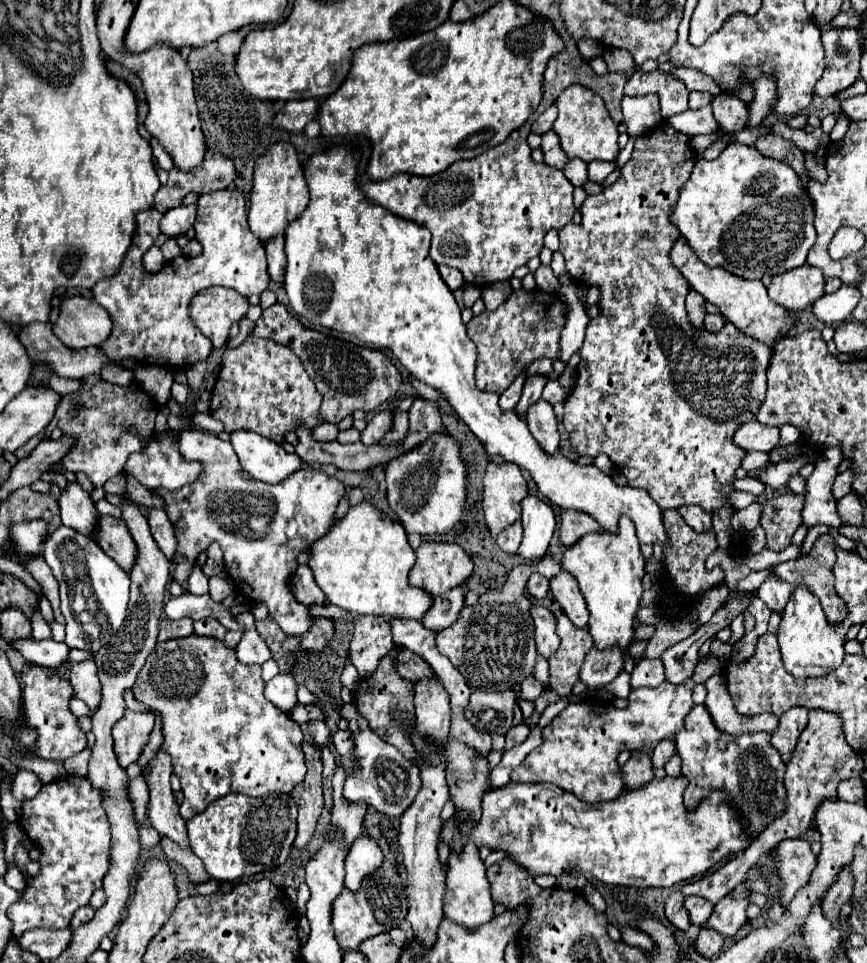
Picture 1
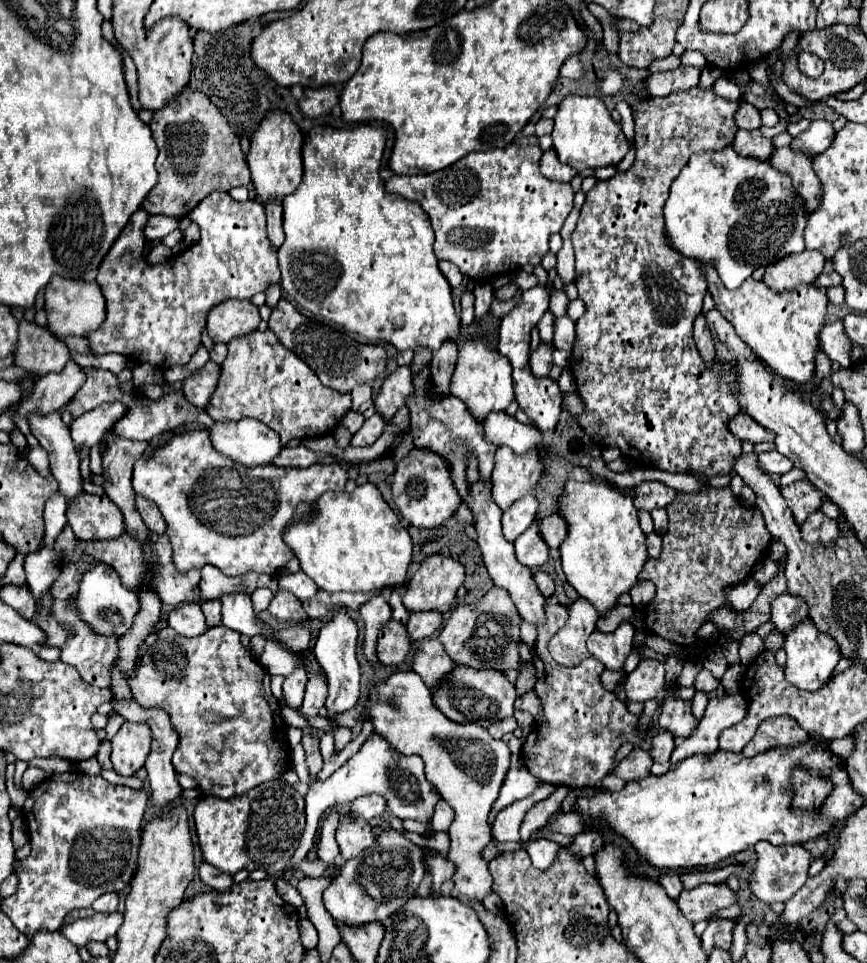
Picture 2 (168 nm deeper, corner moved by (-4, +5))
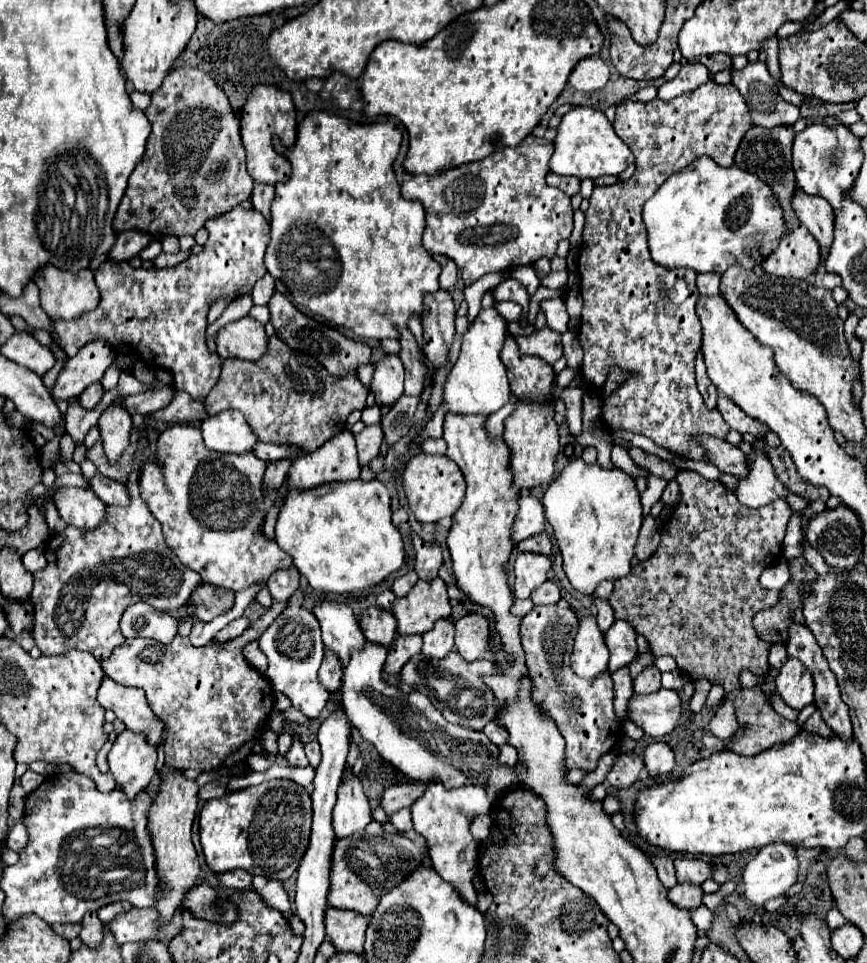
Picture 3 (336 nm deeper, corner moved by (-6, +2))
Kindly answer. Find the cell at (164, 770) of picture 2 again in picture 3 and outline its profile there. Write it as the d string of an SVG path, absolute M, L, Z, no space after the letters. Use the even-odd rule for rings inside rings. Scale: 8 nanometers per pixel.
M103 677L101 687L97 691L97 701L103 709L111 709L125 723L127 729L141 731L149 735L149 741L153 745L159 745L163 723L157 715L153 715L141 689L125 687L109 677Z

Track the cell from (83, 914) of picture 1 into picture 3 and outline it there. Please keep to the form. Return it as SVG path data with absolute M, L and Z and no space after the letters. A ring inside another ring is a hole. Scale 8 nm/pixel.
M55 923L55 925L51 925L51 927L53 927L53 931L55 931L57 935L61 935L63 939L73 939L73 937L77 937L79 931L81 931L81 923L65 923L65 925Z

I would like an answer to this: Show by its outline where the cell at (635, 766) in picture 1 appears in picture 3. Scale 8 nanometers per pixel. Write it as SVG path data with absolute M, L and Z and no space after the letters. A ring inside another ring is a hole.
M621 753L615 757L605 781L617 789L631 787L643 769L643 759L637 753Z

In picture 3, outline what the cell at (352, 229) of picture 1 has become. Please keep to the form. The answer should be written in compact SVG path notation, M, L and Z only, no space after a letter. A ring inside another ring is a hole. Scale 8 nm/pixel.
M309 111L297 125L297 139L291 147L283 147L277 137L273 139L273 147L291 163L291 177L289 177L289 181L275 185L275 199L271 205L271 221L269 221L271 235L269 235L269 245L265 251L265 269L275 279L283 281L283 285L291 291L293 303L297 307L301 307L303 311L311 313L317 319L323 317L329 325L351 329L357 337L363 337L363 339L379 339L379 341L387 339L387 337L397 339L397 333L399 333L397 329L407 327L411 313L415 313L415 311L423 313L423 309L425 309L423 295L435 293L439 289L437 277L441 273L441 267L439 267L439 263L433 261L433 257L425 251L425 247L421 243L421 235L423 235L423 227L425 227L423 207L419 201L409 201L401 195L399 183L393 173L393 161L399 155L401 139L403 139L403 135L391 119L379 119L373 123L357 123L357 121L349 121L339 115L333 115L329 111Z

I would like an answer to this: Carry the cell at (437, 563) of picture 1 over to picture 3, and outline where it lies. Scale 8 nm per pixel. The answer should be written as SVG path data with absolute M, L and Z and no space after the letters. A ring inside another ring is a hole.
M441 577L433 581L419 579L417 585L401 599L395 599L391 607L393 617L397 619L397 635L423 635L433 629L433 623L441 619L441 615L451 615L451 605L447 597L447 587Z

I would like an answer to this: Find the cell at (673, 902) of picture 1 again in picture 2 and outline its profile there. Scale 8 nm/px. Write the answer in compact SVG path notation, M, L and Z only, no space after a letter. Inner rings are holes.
M667 874L667 876L663 876L663 878L661 878L661 886L665 888L667 896L669 896L673 902L677 902L679 894L683 892L683 884L681 884L681 880L679 880L677 874Z

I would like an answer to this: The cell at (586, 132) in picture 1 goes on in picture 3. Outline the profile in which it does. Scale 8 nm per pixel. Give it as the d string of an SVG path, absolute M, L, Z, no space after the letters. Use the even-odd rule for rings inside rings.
M573 107L563 115L561 125L557 127L555 153L549 161L549 167L557 175L573 175L577 179L597 179L601 175L619 175L635 161L631 149L617 137L613 125L603 111L591 107Z

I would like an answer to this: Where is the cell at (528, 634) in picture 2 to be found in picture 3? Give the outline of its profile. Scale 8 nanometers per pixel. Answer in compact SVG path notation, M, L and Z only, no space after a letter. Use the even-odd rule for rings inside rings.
M530 598L524 600L515 599L511 612L513 615L524 617L532 610L533 606L533 602Z

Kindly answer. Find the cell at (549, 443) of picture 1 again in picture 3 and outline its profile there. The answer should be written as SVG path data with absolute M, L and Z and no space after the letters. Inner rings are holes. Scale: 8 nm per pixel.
M509 335L501 349L501 361L507 369L509 387L515 397L529 397L533 401L547 401L553 393L553 367L537 355L523 355Z

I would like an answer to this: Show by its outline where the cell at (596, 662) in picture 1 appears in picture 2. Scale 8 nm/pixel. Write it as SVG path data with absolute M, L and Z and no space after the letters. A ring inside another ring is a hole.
M629 622L619 624L617 630L609 634L595 628L595 632L587 640L587 650L607 670L623 670L625 660L633 646L633 636L635 636L635 628Z

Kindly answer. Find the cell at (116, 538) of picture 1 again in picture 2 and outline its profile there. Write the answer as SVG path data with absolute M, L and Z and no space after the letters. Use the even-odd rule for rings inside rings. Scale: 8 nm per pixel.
M79 496L67 508L67 522L81 540L115 540L125 532L123 514L107 496Z

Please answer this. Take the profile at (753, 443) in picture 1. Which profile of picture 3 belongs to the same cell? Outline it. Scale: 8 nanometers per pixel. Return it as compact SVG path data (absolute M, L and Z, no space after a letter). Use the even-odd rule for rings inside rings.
M721 393L717 397L717 409L723 415L723 419L727 421L727 425L739 433L751 433L753 437L761 437L769 431L761 421L745 415L745 411L741 411L731 399L725 399L725 395L721 395Z

